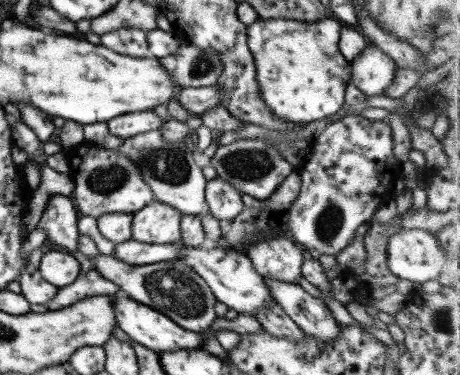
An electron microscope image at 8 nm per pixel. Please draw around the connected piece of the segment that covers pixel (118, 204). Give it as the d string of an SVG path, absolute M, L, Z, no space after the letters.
M80 146L76 152L78 154L70 162L72 177L69 198L79 216L86 215L96 219L102 215L132 214L153 202L152 192L140 179L136 165L124 159L116 150L101 146L98 150L84 150L84 146Z

